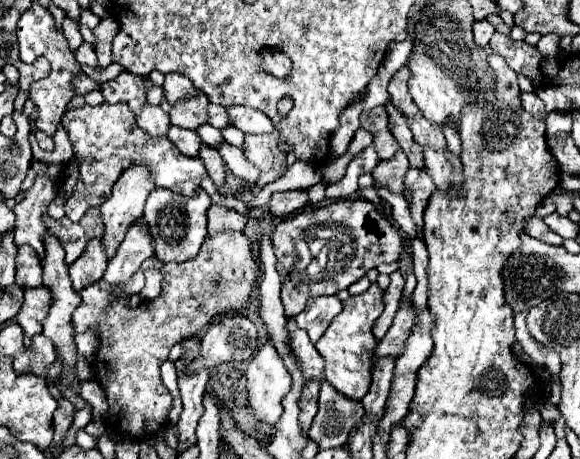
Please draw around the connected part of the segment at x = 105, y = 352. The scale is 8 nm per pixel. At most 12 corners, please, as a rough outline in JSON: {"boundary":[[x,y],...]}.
{"boundary":[[242,231],[162,267],[134,309],[98,281],[76,333],[96,327],[108,431],[156,435],[170,349],[250,305],[258,261]]}

